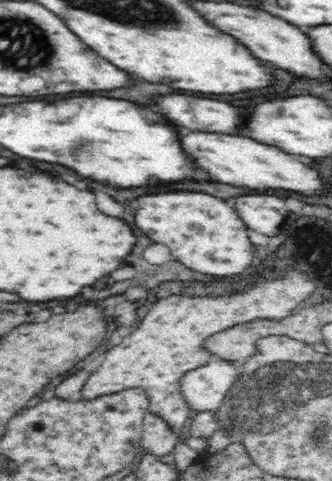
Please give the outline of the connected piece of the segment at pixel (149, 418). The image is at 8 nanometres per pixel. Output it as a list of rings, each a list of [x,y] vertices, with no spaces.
[[[148,411],[143,420],[142,445],[145,451],[160,456],[169,454],[175,447],[177,434],[172,425],[154,411]]]

